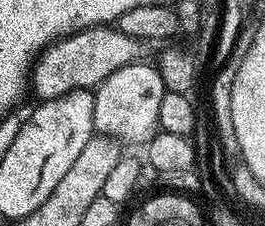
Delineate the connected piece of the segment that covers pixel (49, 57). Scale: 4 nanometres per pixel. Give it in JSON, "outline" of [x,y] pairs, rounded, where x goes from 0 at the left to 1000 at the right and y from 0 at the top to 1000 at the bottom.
{"outline":[[[362,119],[355,128],[313,128],[302,146],[272,150],[238,177],[189,199],[143,248],[125,296],[125,412],[132,394],[136,434],[174,438],[181,429],[226,429],[275,394],[355,398],[426,314],[442,314],[460,288],[498,265],[498,177],[472,150],[453,146],[434,119]]]}

